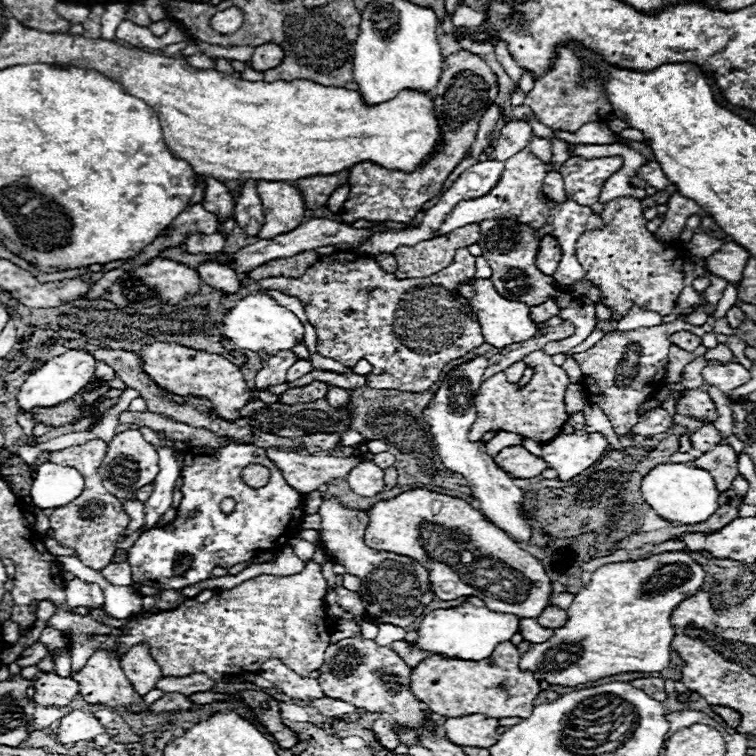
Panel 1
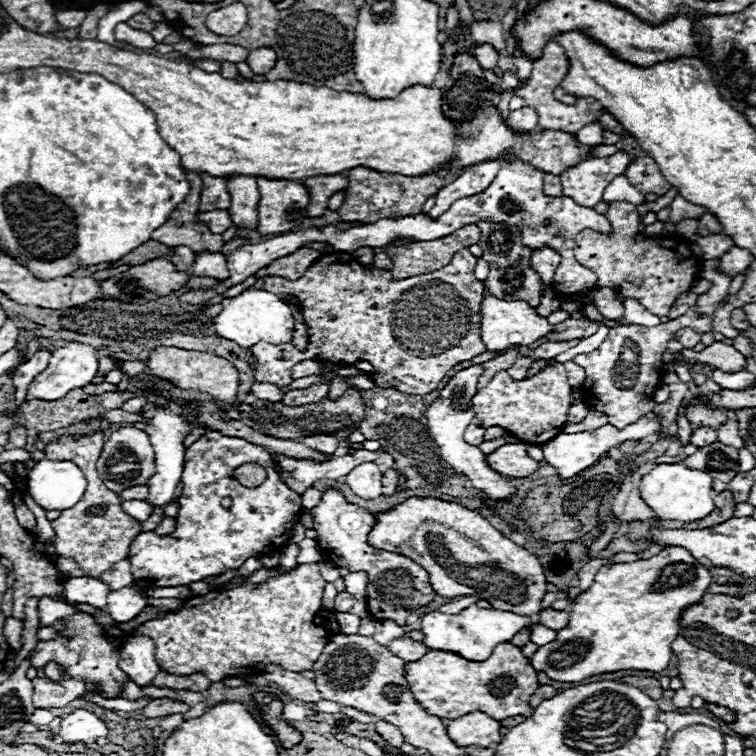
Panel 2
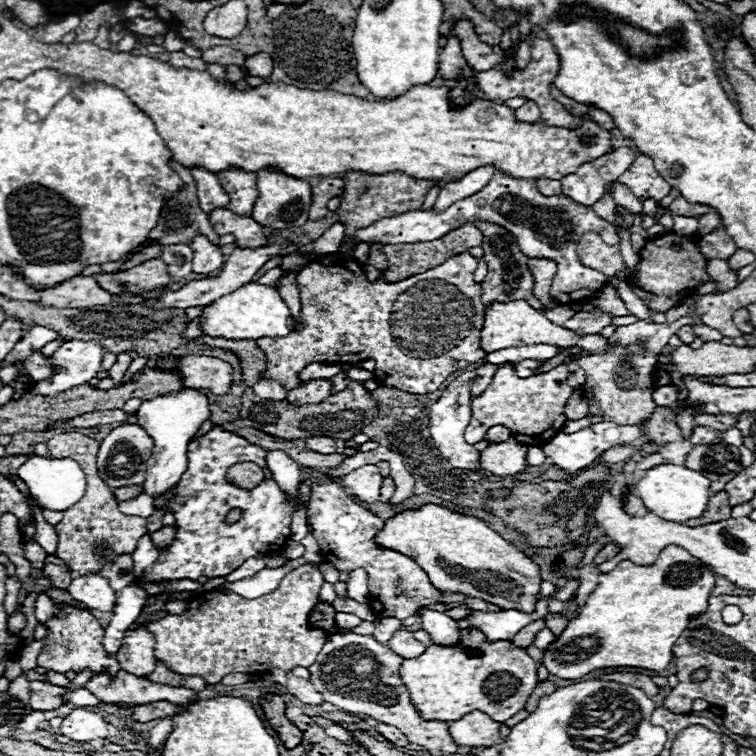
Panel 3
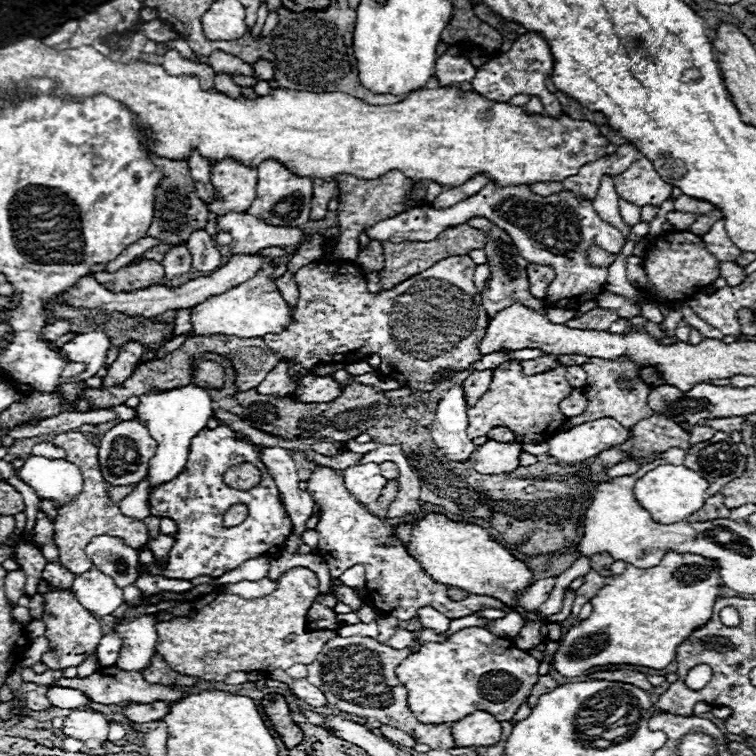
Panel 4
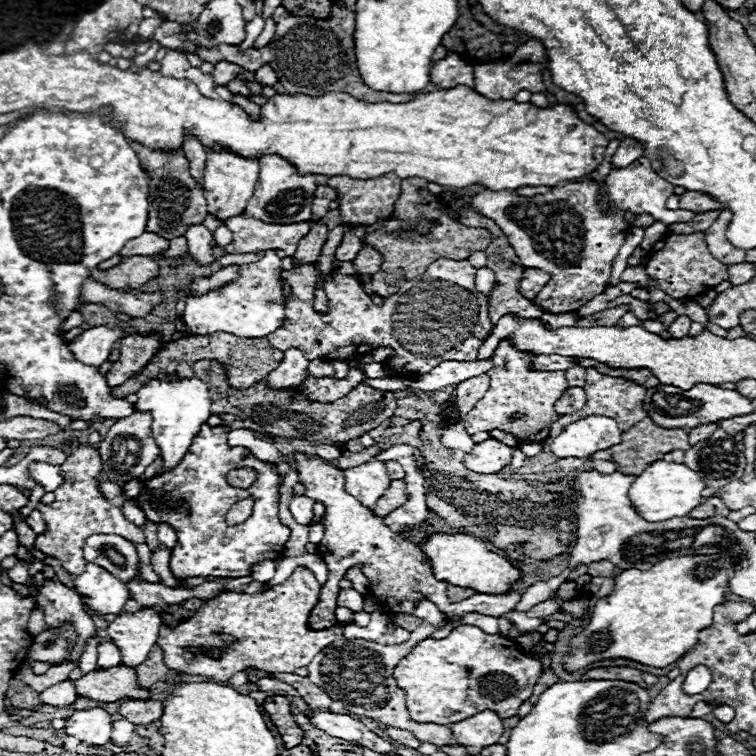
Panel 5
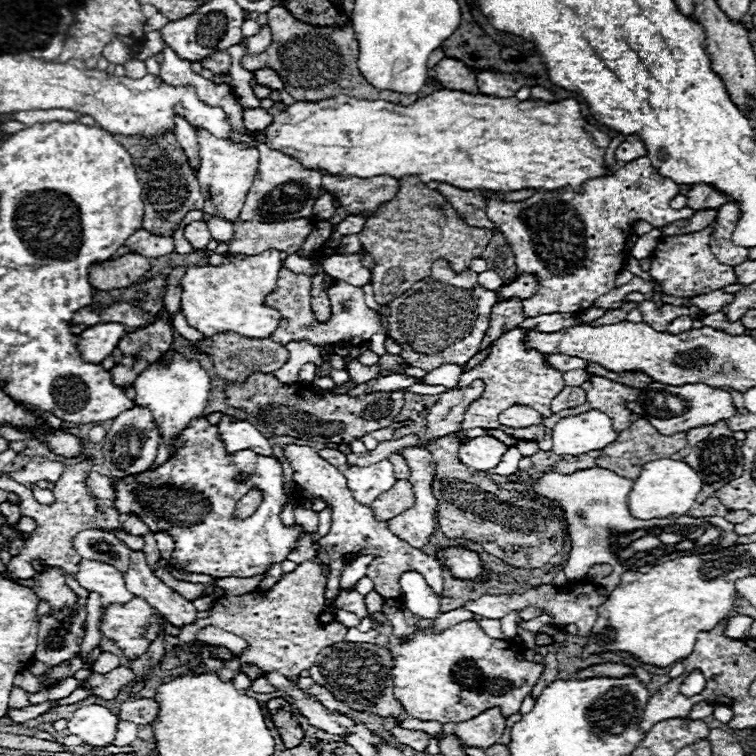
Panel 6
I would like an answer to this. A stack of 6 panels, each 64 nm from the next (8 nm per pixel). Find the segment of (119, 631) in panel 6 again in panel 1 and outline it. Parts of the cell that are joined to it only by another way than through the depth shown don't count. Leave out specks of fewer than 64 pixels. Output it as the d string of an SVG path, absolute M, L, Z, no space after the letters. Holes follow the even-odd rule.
M138 644L130 648L120 660L120 666L140 696L154 690L156 682L162 678L162 672L158 664L152 660L146 644Z

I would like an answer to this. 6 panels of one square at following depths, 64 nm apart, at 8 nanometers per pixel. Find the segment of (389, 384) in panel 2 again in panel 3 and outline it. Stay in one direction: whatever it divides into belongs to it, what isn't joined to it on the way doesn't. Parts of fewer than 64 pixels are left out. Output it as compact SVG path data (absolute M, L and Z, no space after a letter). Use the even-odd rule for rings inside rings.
M340 252L326 254L310 262L296 278L300 290L302 314L296 330L284 340L260 338L256 344L266 354L266 370L260 378L274 378L284 388L292 390L300 384L298 372L310 362L328 362L328 364L356 364L372 358L376 362L374 378L378 386L398 388L410 394L430 394L456 370L466 368L472 362L478 362L486 356L480 348L480 332L484 326L484 304L482 304L482 286L474 282L472 274L478 260L470 252L448 258L444 264L400 280L396 284L378 278L370 284L362 266Z

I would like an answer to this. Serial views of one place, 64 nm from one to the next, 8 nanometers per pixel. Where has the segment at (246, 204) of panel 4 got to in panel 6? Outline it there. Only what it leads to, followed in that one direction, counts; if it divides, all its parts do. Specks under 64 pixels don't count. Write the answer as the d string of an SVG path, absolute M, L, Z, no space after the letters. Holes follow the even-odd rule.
M196 130L198 144L200 144L200 170L196 174L200 182L200 190L206 198L204 212L220 216L224 220L238 220L248 190L256 176L258 166L258 150L256 148L242 148L234 142L224 138L210 136L206 130Z

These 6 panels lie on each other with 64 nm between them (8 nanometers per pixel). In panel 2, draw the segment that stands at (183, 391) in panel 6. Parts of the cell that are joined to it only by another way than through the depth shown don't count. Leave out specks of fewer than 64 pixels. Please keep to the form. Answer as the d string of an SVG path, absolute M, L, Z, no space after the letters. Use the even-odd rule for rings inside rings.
M148 402L142 408L142 416L150 418L150 424L148 424L146 432L148 432L150 440L152 440L154 452L156 452L156 474L148 480L148 486L150 486L148 502L152 504L152 508L164 508L164 506L170 504L170 500L174 498L174 490L176 490L176 486L180 482L182 470L184 470L184 454L186 454L186 450L182 446L182 440L190 434L192 422L184 420L178 412L180 412L178 404L170 404L170 410L162 410L162 408L154 408L154 404Z

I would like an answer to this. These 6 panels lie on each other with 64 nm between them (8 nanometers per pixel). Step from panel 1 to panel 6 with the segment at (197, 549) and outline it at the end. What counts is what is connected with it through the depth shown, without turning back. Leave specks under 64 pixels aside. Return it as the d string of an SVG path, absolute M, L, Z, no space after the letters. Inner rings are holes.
M206 418L194 420L190 428L182 432L184 446L160 468L154 472L146 470L146 480L118 480L114 484L116 490L116 500L114 506L118 512L128 514L134 512L138 514L148 528L154 532L158 530L168 530L174 538L174 562L180 566L182 572L190 574L208 574L214 578L250 578L264 574L268 570L268 564L280 564L286 560L286 554L292 550L298 534L302 532L302 526L284 526L280 522L280 512L282 506L286 504L286 492L284 492L284 482L282 482L282 464L270 456L258 456L252 450L238 450L238 452L228 452L222 436L216 426L208 424ZM238 474L250 474L248 484L238 484L234 478ZM258 486L264 492L264 498L258 506L258 510L246 518L246 520L232 520L232 512L236 502L252 488Z

